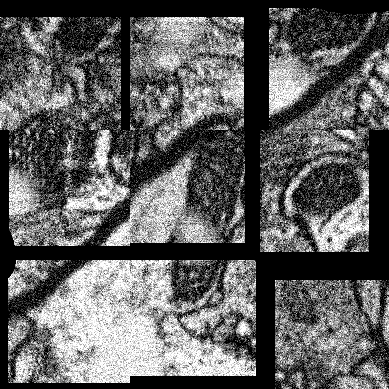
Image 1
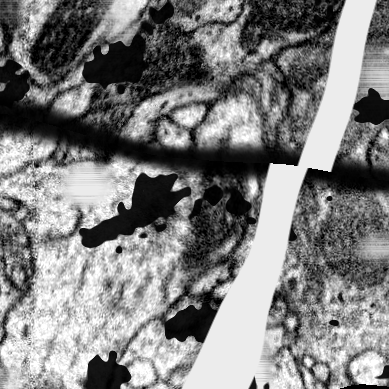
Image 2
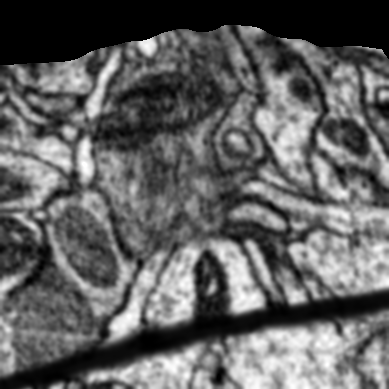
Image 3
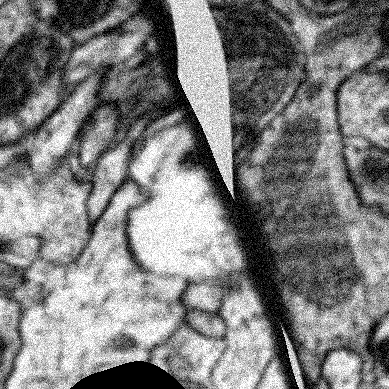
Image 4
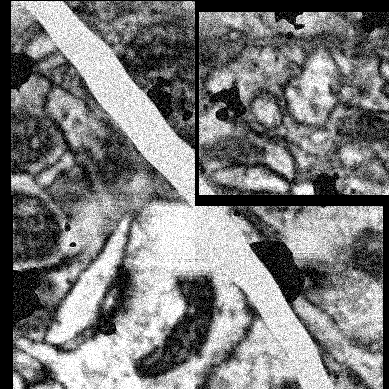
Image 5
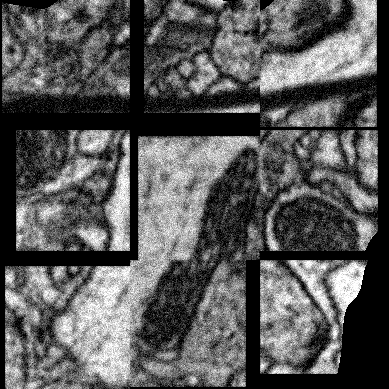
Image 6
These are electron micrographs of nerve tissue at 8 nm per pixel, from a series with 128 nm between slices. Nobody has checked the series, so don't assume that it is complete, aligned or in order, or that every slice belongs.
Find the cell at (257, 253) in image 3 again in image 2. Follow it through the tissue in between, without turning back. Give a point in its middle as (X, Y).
(190, 117)

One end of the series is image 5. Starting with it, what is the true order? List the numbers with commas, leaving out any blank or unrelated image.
5, 3, 4, 2, 1, 6

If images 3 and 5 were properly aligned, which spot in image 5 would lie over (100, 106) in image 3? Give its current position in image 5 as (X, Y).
(120, 36)

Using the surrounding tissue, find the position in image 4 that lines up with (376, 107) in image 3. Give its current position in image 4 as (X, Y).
(1, 21)

